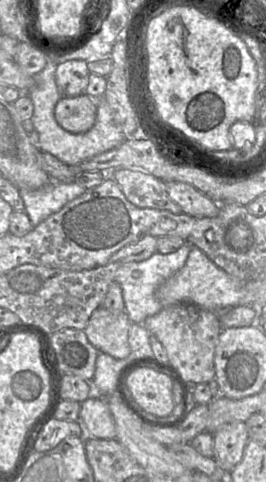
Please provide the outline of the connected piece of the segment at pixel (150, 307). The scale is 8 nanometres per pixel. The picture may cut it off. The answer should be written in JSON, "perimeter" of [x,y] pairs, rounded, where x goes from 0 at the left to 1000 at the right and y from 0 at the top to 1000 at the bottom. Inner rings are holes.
{"perimeter":[[[695,506],[654,523],[624,527],[586,523],[549,539],[481,544],[447,554],[432,581],[455,593],[470,645],[492,668],[534,672],[553,658],[594,649],[613,639],[590,616],[594,598],[695,550],[714,517],[718,508]]]}

